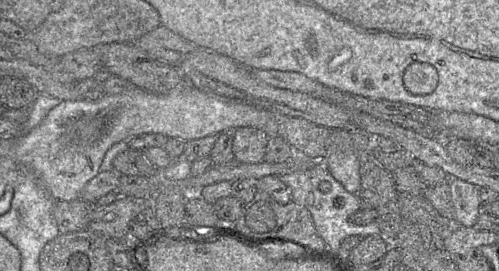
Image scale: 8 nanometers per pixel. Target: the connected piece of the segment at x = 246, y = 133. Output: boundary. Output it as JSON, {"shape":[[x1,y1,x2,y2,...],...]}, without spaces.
{"shape":[[240,127,232,131,234,159,249,164,264,161,267,149,267,134,254,127]]}

